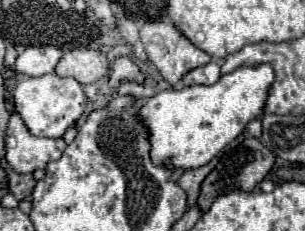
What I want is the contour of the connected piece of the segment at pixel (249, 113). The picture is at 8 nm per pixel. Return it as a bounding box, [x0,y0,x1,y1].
[138,65,274,171]

